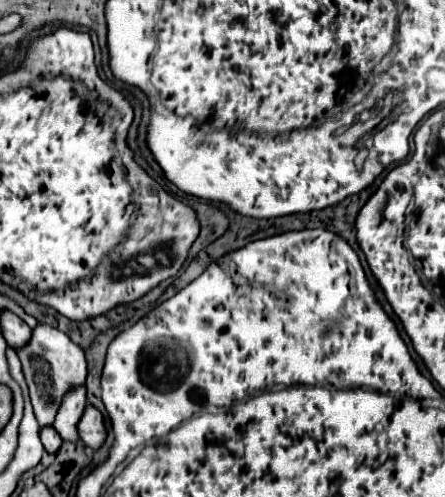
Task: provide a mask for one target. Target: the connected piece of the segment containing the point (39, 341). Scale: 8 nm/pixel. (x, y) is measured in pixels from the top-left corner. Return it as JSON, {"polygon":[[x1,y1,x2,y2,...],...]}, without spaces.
{"polygon":[[37,323,37,327,33,327,33,331,31,331,29,343,25,343,23,347,15,347,15,351,23,363,23,375,25,375,27,387,29,387,31,403,33,403,39,425,41,427,53,425,53,417,63,399,63,393,73,385,85,383,87,363,85,363,83,349,79,345,75,345,67,333,55,329,47,323]]}

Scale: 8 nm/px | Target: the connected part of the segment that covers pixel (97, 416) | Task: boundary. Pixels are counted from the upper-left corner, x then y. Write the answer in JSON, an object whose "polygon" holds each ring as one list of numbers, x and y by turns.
{"polygon":[[89,403,77,423,77,433,79,439,85,443,89,449,99,449,105,441,105,425,103,425,103,415]]}

